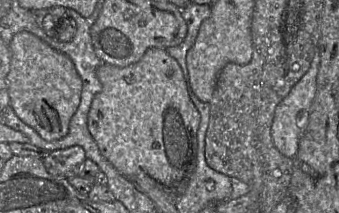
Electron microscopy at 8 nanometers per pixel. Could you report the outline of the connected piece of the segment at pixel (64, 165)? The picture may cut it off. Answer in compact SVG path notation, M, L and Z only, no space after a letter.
M72 146L47 153L42 161L49 174L57 178L70 179L78 176L85 161L84 149Z

